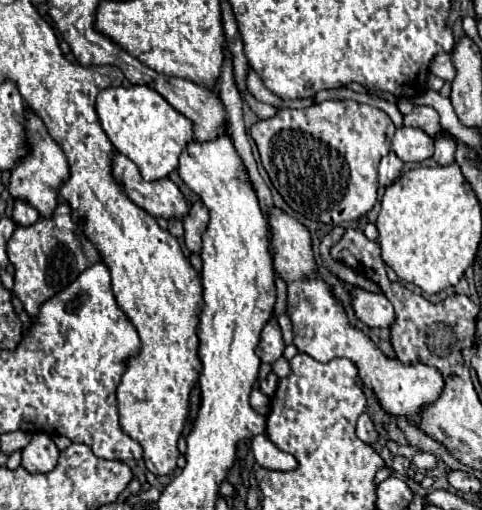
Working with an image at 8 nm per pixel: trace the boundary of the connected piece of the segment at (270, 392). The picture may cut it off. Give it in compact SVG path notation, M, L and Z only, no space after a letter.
M271 372L267 378L263 378L263 380L259 382L259 388L261 388L261 392L265 392L269 398L273 398L273 396L275 396L275 390L277 390L277 382L279 382L279 378Z

